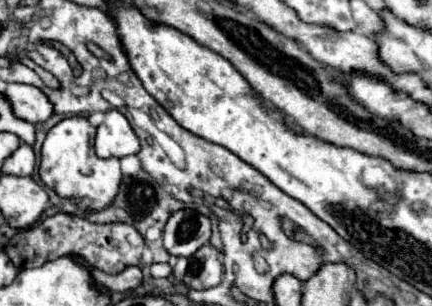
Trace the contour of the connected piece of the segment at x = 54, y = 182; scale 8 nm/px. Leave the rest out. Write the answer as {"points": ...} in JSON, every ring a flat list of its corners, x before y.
{"points":[[67,117,59,121,55,127,47,131,47,137,43,141,39,175,41,181,47,187,51,187,57,195,69,199,91,199,93,211,99,211,111,205,113,197,117,195,121,183,121,169,119,169,119,159,115,157,101,159,95,155,93,139,95,139,95,127,89,125,87,119]]}

